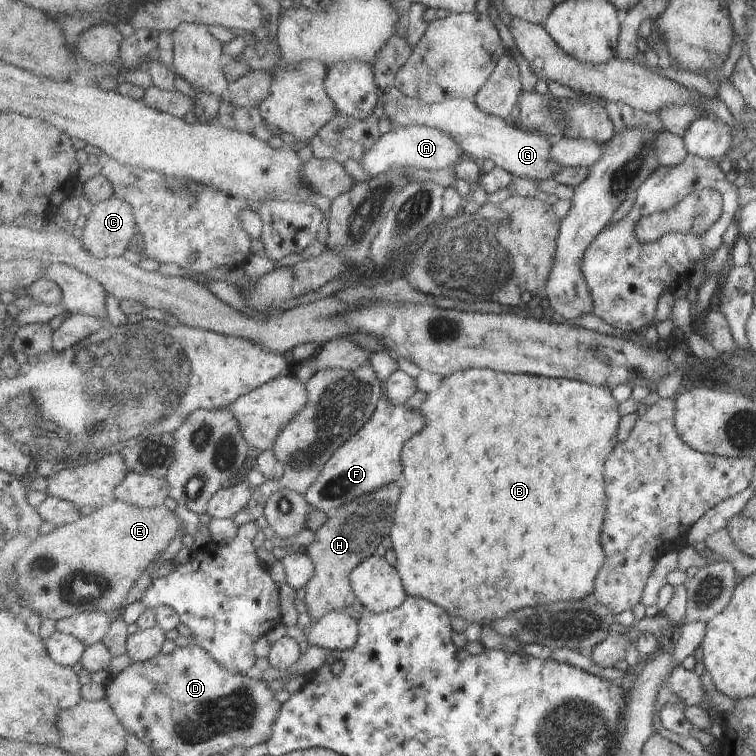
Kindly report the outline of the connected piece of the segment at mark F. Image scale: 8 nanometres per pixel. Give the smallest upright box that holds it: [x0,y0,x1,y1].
[305,390,427,515]

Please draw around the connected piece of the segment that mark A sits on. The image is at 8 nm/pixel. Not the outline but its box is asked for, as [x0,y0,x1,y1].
[360,126,466,177]

